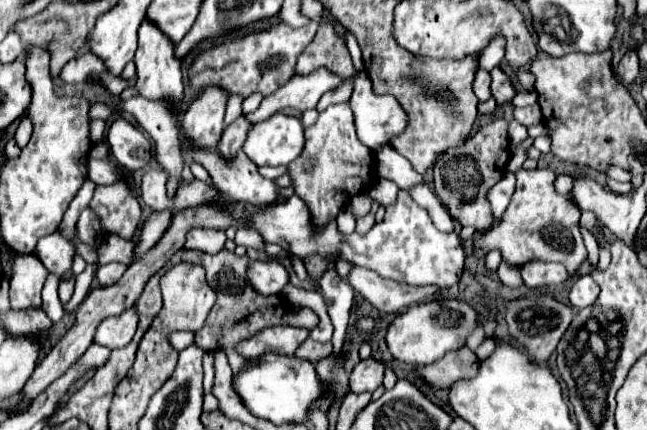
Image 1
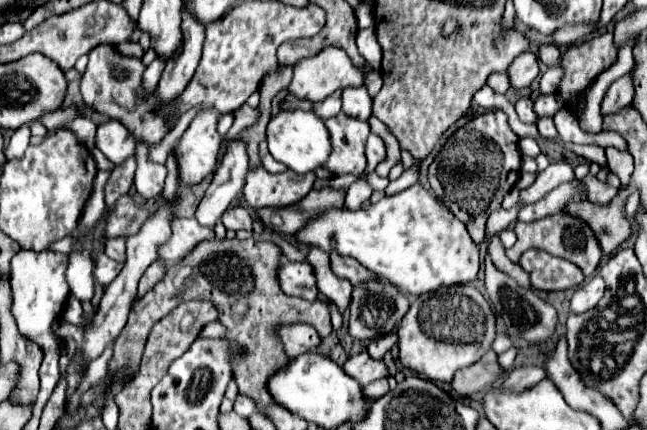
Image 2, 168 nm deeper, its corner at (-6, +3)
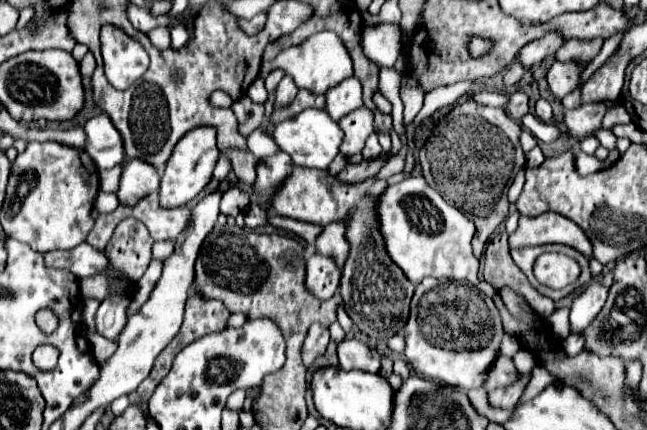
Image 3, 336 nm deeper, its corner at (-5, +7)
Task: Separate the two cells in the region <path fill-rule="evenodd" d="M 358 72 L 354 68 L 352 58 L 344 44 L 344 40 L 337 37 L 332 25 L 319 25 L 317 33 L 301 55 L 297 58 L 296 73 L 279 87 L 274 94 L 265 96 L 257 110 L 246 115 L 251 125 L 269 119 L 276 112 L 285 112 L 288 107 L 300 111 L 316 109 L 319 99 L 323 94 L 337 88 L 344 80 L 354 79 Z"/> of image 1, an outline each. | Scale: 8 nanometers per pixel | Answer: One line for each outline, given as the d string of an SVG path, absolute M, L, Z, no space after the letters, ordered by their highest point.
M319 25L311 43L297 58L296 74L306 75L319 68L342 77L343 81L354 79L358 74L347 45L337 37L332 25Z
M325 68L306 75L296 74L279 87L274 94L265 96L257 110L246 115L251 125L269 119L276 112L285 112L288 107L300 111L316 109L323 94L342 84L342 77L336 76Z

